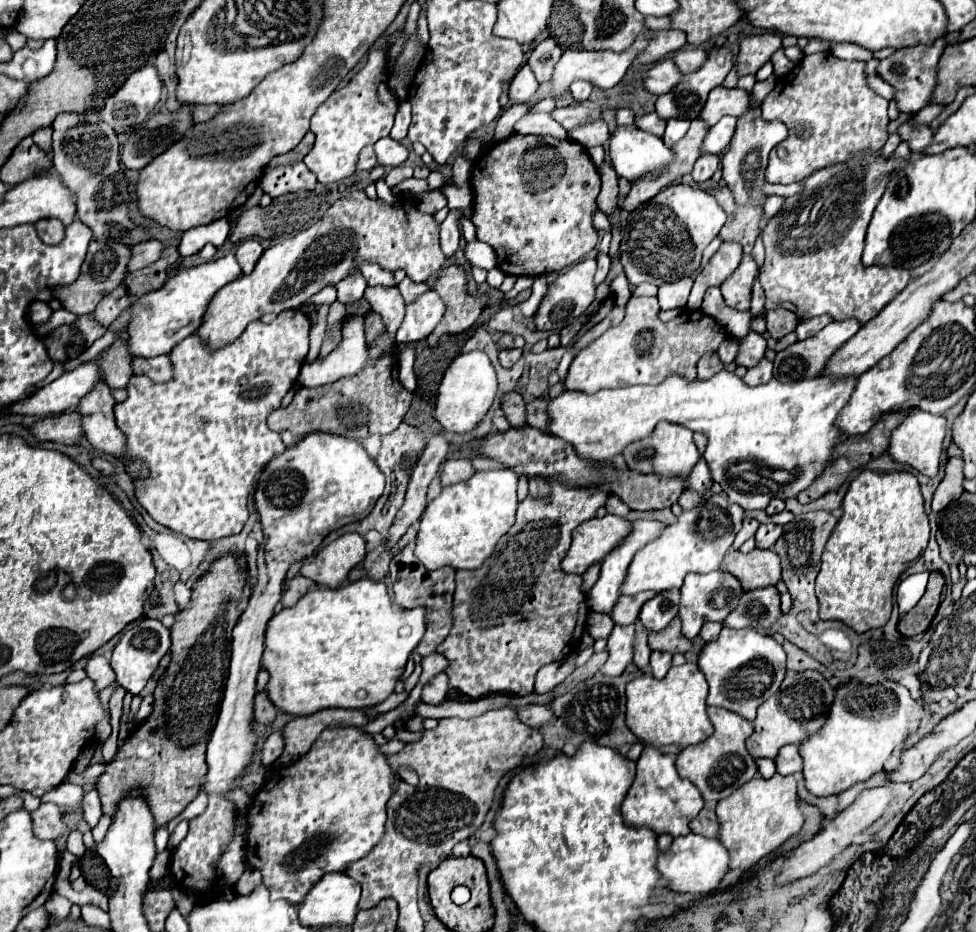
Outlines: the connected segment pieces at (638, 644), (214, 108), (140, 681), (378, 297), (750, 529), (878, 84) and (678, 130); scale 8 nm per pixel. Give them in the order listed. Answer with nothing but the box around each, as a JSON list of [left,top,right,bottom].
[[633,621,651,671],[193,105,223,123],[111,619,171,695],[363,287,405,335],[733,519,759,549],[869,77,895,99],[663,119,689,147]]

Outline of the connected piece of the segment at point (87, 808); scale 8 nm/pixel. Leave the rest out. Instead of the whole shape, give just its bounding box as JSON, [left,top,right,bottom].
[83,791,103,827]

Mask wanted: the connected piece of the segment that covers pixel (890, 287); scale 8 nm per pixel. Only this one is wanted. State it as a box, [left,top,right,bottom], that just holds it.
[759,153,909,323]

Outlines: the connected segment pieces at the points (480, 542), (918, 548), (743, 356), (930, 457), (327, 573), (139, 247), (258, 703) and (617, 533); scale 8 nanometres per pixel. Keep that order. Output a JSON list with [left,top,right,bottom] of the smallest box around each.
[[415,469,517,569],[817,471,929,633],[737,331,767,367],[889,411,945,477],[301,533,365,589],[129,239,165,271],[255,689,275,723],[561,515,631,575]]

